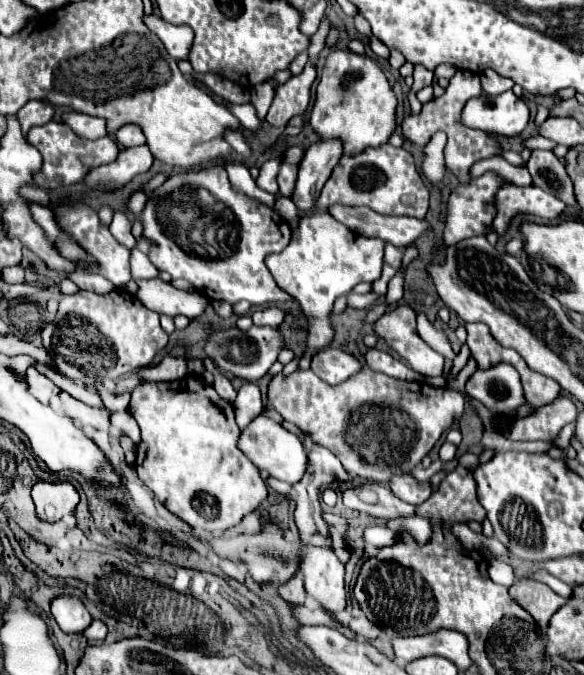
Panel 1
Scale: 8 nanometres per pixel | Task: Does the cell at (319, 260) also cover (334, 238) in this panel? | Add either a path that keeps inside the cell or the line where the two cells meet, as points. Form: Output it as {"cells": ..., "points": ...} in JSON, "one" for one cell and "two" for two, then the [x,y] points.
{"cells":"one","points":[[320,262]]}

